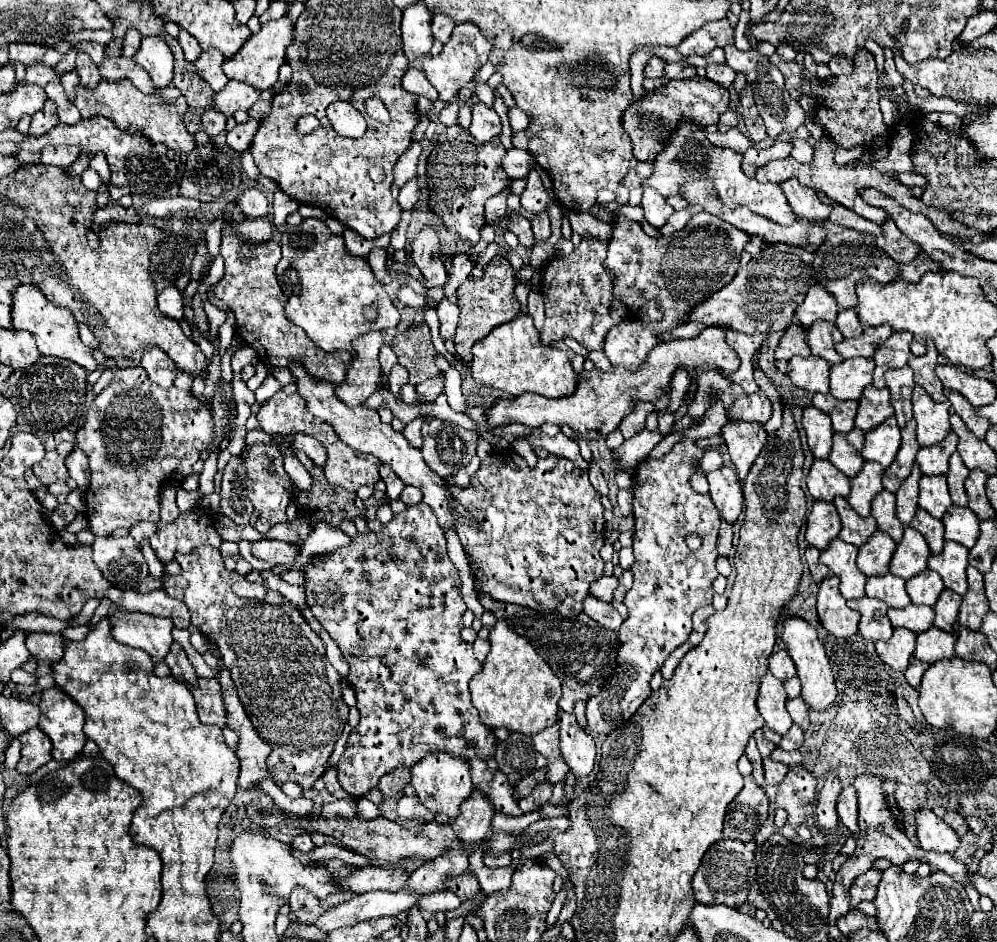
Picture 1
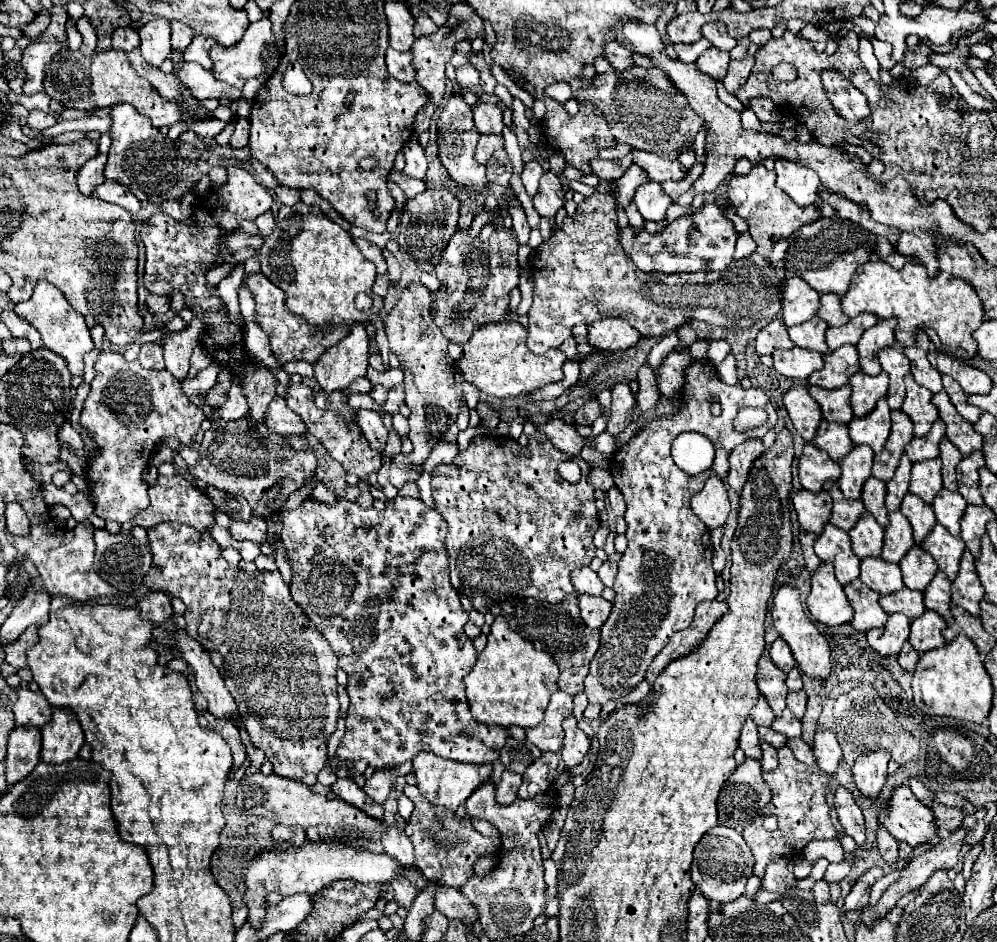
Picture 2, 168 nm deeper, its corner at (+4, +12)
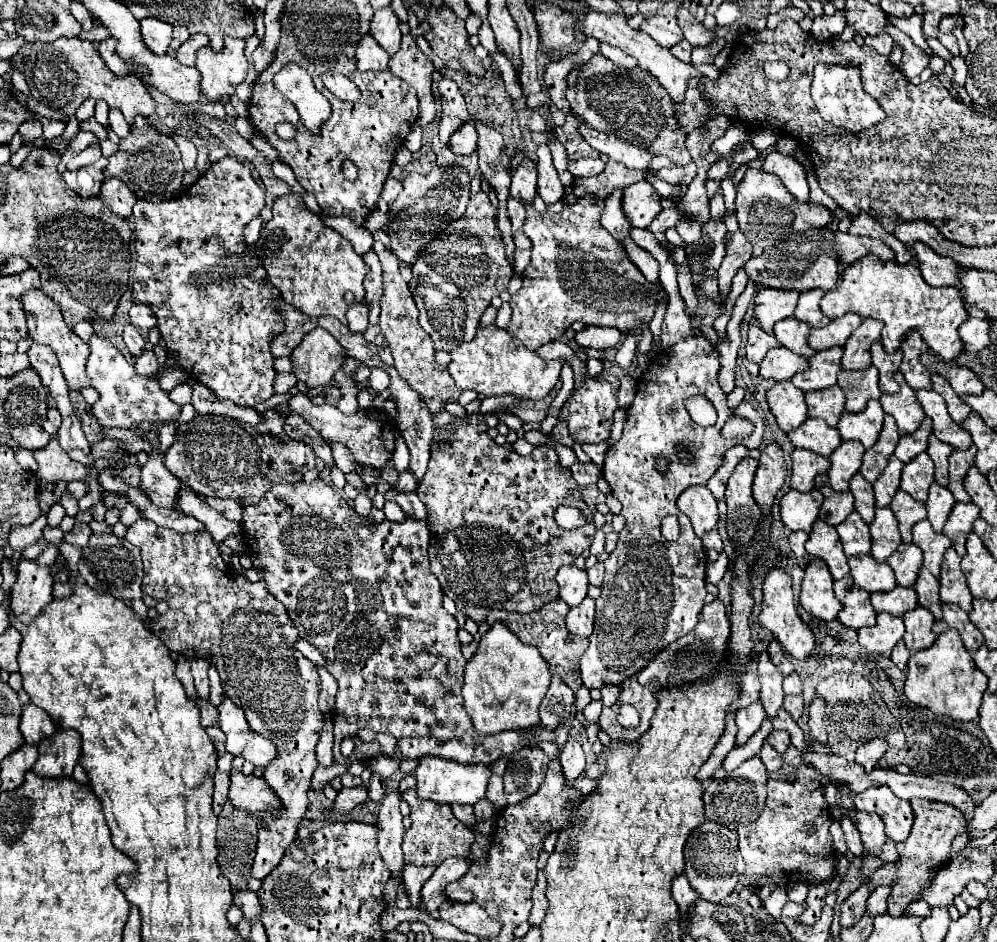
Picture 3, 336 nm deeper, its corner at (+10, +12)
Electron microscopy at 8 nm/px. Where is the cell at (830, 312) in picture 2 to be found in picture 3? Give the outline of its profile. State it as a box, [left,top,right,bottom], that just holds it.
[794,288,830,328]

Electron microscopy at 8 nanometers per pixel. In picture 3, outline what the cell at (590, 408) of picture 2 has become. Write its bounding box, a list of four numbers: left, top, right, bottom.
[536,340,620,444]

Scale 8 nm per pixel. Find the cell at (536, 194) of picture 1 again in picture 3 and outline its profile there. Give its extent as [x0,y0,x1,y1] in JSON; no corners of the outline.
[510,160,536,204]

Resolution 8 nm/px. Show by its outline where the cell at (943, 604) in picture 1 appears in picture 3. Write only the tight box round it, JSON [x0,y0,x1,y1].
[914,568,942,620]

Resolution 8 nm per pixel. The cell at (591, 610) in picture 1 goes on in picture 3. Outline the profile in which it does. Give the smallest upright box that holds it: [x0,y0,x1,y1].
[566,598,594,636]

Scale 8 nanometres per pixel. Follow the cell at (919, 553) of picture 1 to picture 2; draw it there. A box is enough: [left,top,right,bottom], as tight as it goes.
[882,512,914,562]

